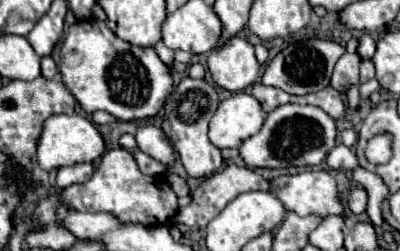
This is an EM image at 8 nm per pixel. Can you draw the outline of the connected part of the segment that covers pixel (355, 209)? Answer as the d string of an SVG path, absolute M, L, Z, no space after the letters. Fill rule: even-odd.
M361 186L353 188L349 192L349 200L347 202L349 202L349 208L351 208L353 214L363 214L365 208L367 208L367 192L365 192L365 188L361 188Z

